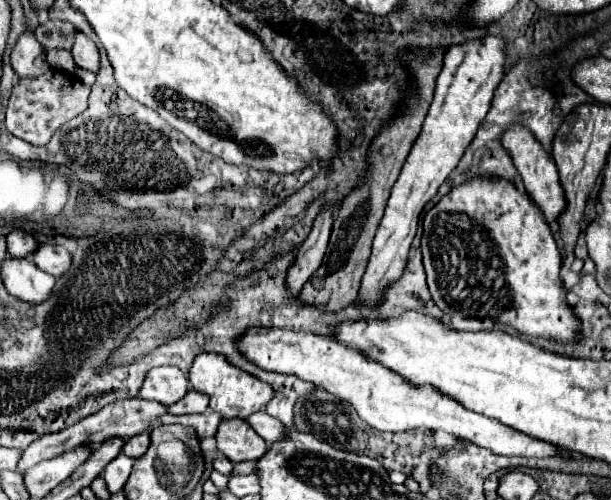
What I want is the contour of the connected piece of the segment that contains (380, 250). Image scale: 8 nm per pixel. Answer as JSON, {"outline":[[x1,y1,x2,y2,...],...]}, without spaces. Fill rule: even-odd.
{"outline":[[487,35,483,41,467,41,451,47,443,61,443,71,437,77,435,97,423,121,423,129,411,147,411,153,401,169,399,179,391,189,391,197,377,229,373,251,361,279,361,289,355,305,377,309,383,303,385,291,397,283,407,267,409,249,417,233,417,223,423,207,435,197,439,185,457,167,459,159,473,141,483,117,487,115,495,87,503,77,503,39]]}

